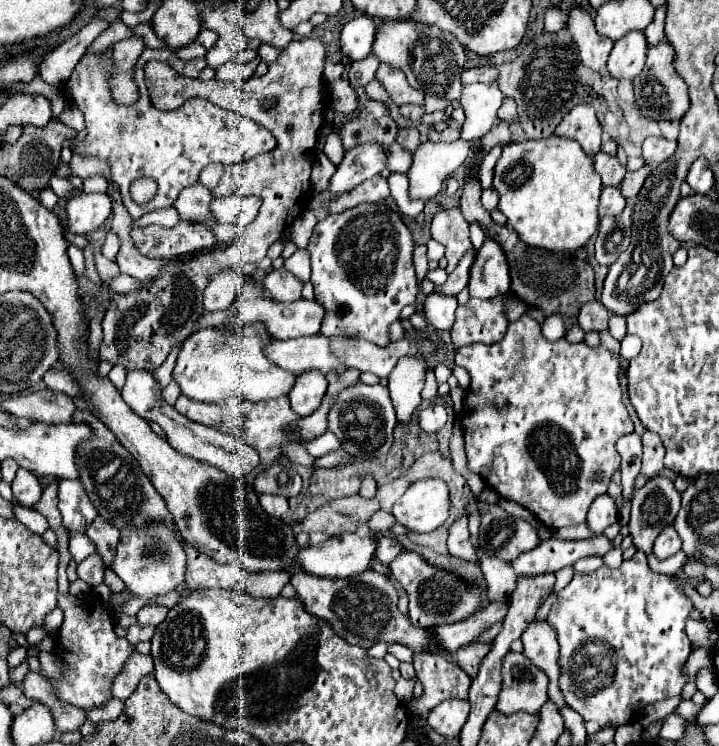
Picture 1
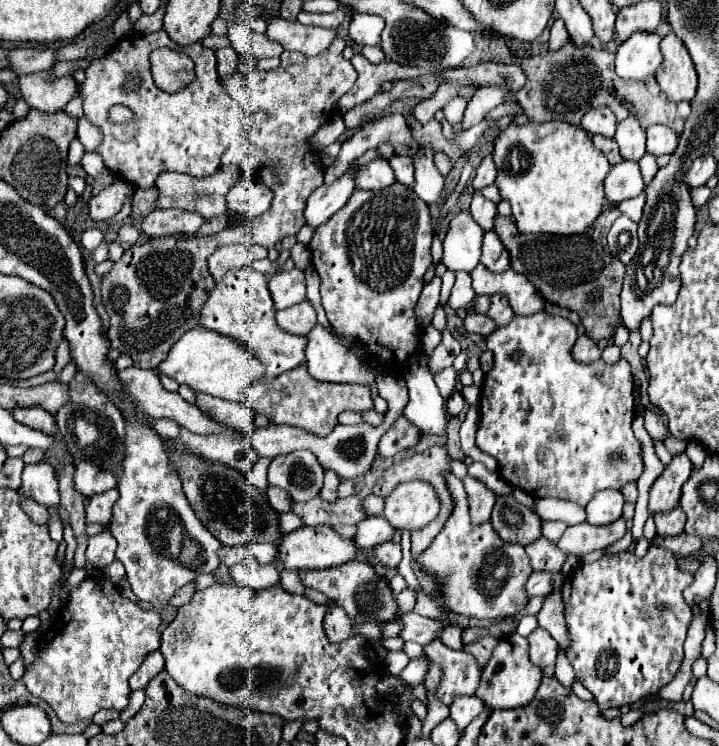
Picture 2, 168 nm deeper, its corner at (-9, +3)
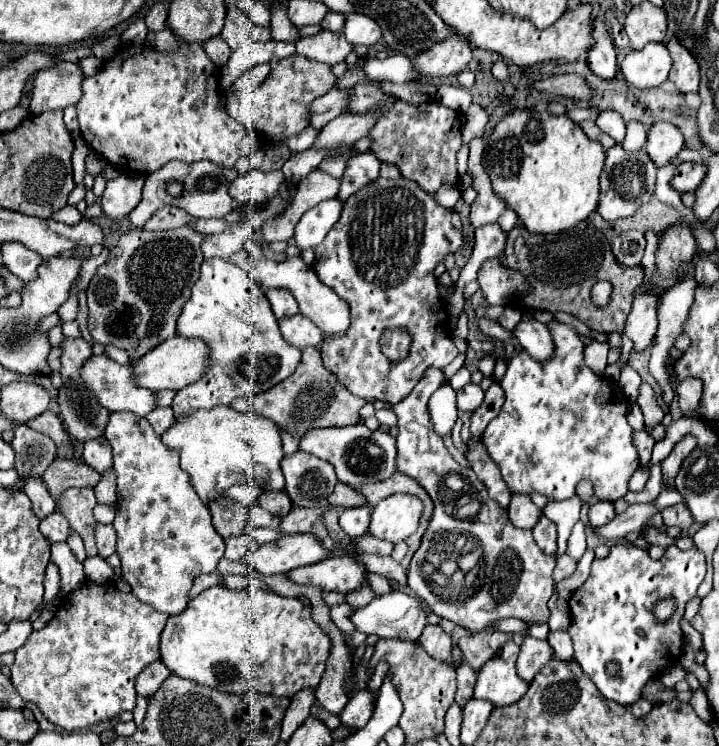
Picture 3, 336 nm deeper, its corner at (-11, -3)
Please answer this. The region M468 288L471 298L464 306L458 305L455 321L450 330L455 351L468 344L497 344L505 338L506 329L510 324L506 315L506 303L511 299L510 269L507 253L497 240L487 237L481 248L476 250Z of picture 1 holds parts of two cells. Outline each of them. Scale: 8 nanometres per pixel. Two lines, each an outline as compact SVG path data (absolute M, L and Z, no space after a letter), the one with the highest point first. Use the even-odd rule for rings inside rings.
M487 237L481 248L476 250L468 288L471 297L481 299L509 294L510 269L507 253L497 240Z
M511 294L487 299L471 297L464 306L458 305L455 321L450 330L454 350L468 344L493 345L503 341L510 324L509 317L506 315L506 303L510 299Z

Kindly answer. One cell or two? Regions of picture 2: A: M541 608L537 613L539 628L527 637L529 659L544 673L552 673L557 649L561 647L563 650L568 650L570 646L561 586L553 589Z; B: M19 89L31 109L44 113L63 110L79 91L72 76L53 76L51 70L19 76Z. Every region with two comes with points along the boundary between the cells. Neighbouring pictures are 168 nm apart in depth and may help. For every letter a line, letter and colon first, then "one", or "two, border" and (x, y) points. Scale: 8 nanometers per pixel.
A: two, border (539, 628), (543, 628), (560, 646)
B: one

